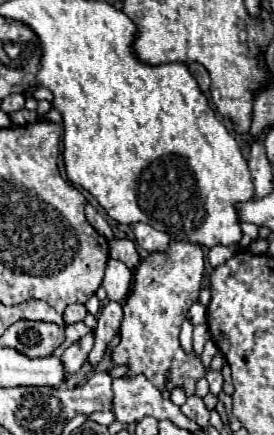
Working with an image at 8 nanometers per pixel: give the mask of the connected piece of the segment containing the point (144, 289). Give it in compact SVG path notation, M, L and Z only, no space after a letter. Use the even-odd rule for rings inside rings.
M171 240L169 248L165 252L151 252L139 264L139 268L135 272L135 282L133 282L131 294L125 298L125 306L123 306L121 342L113 350L115 364L129 364L131 366L127 376L145 374L159 390L163 390L163 388L171 390L175 384L183 384L183 388L187 388L187 396L191 396L195 392L195 382L201 376L205 376L205 368L197 356L189 356L183 352L183 348L179 346L179 330L185 320L185 312L199 296L201 278L203 278L203 264L205 264L205 258L203 258L201 246L191 244L191 242L179 242L179 240ZM167 370L171 370L169 382L165 382Z

